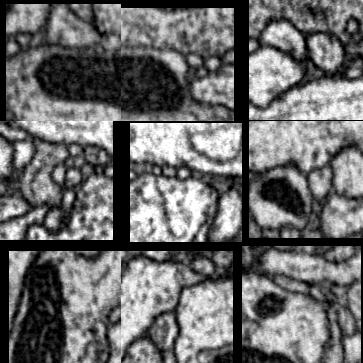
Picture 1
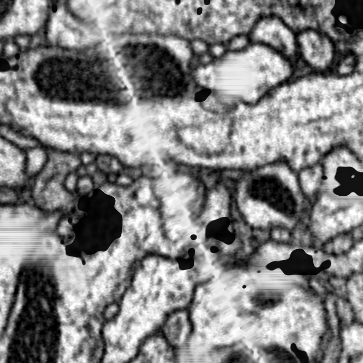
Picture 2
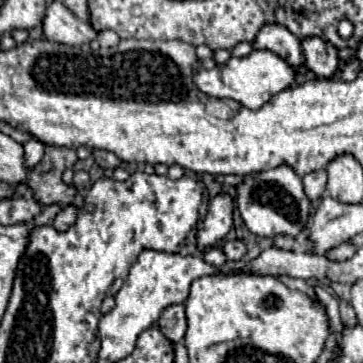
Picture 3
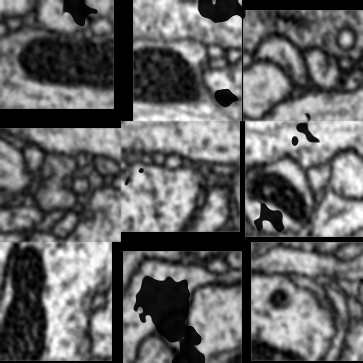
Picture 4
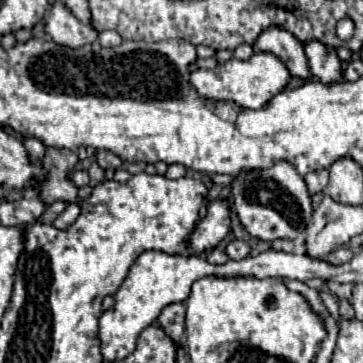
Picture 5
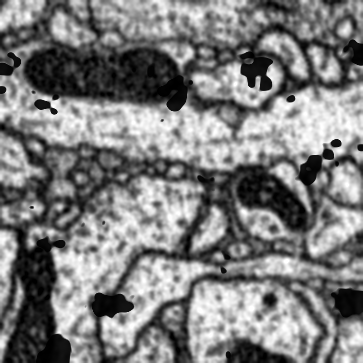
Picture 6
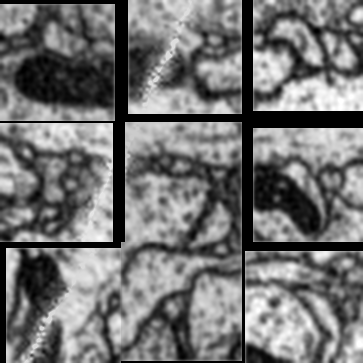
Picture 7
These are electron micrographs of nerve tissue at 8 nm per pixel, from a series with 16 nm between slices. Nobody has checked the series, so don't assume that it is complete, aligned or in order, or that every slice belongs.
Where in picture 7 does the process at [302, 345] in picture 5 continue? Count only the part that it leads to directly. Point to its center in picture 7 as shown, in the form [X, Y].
[259, 340]

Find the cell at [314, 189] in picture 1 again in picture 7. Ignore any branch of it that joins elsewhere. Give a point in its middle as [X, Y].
[330, 179]

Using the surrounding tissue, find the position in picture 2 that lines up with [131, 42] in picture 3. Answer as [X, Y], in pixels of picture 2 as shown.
[127, 37]

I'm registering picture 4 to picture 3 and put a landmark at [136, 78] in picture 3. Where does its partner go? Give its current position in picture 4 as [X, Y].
[147, 78]

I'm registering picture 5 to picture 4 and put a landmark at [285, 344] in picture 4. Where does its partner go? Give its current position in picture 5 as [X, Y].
[277, 347]

